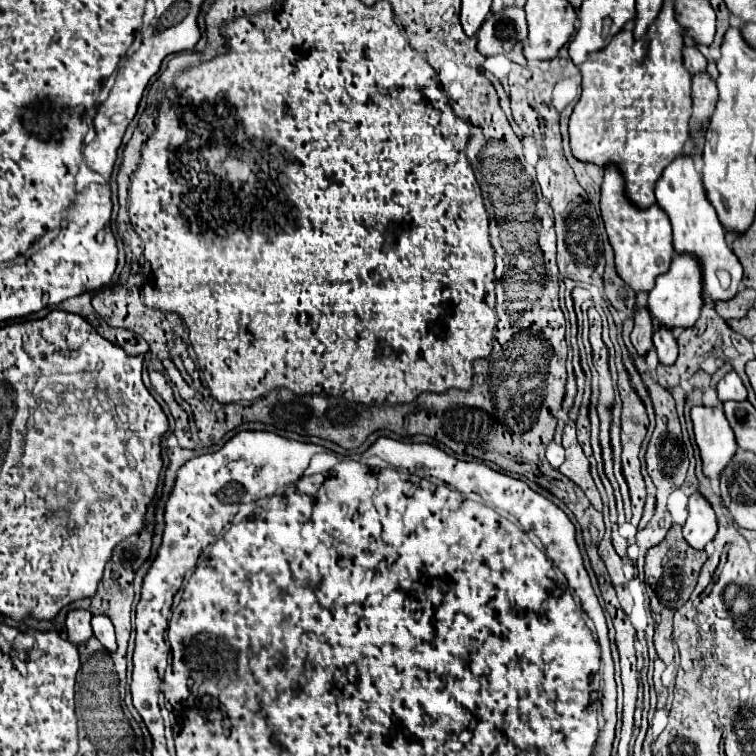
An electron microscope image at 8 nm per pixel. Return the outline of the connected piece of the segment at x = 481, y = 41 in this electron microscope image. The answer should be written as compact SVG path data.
M505 5L497 13L489 13L485 23L479 29L477 37L477 49L481 55L499 55L509 53L515 43L523 41L527 37L525 27L525 11L523 7L509 7Z

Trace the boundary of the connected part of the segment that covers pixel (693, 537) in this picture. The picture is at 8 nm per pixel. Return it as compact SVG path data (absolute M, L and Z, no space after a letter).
M693 493L689 497L689 517L683 527L683 537L693 549L705 549L705 545L717 535L717 521L711 505L703 495Z

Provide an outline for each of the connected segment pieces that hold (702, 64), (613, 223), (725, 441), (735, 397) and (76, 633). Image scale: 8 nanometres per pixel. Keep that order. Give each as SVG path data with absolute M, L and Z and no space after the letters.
M695 45L693 47L683 47L683 65L691 75L695 75L697 71L705 71L707 59L701 55L701 51Z
M605 167L605 177L601 185L601 219L605 223L607 239L615 251L617 275L635 291L651 291L659 275L669 271L673 251L673 237L669 227L669 217L661 207L651 205L649 209L637 209L625 195L625 183L617 167Z
M703 405L693 407L691 421L695 431L695 441L701 451L703 473L717 487L725 463L729 463L729 457L733 457L733 453L737 451L733 429L723 409L717 407L703 407Z
M735 371L727 373L717 383L717 393L719 393L719 401L729 401L729 399L731 401L745 401L747 399L747 389Z
M85 609L69 611L67 619L65 619L65 625L67 625L69 641L75 643L75 645L83 645L83 643L89 641L89 637L93 637L93 631L91 631L91 613L85 611Z

